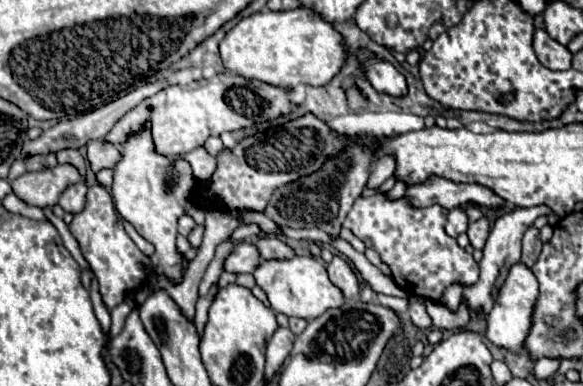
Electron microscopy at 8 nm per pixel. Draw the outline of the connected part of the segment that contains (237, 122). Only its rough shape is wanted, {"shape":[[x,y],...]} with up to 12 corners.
{"shape":[[174,63],[103,141],[149,121],[155,151],[179,157],[211,135],[293,109],[287,89]]}

